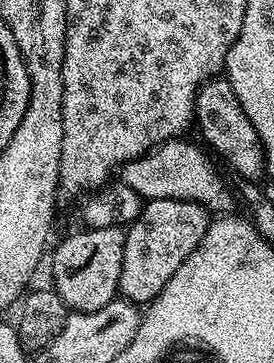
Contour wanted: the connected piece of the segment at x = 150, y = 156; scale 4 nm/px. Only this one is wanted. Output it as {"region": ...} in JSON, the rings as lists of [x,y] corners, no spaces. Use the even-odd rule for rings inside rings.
{"region":[[[173,140],[163,142],[161,146],[155,150],[148,151],[140,158],[135,158],[133,162],[127,162],[121,166],[118,171],[119,181],[125,182],[130,188],[134,188],[134,192],[140,194],[141,199],[151,200],[153,198],[165,198],[166,200],[186,200],[187,202],[196,202],[199,206],[204,206],[210,212],[228,212],[234,201],[233,191],[230,186],[220,179],[220,174],[216,171],[212,164],[213,159],[210,157],[207,149],[195,146],[192,142],[184,142],[188,140]]]}

